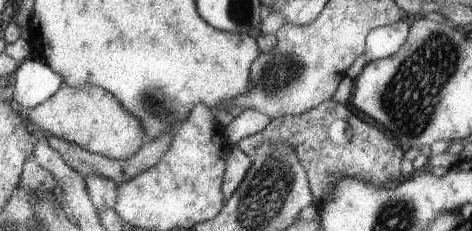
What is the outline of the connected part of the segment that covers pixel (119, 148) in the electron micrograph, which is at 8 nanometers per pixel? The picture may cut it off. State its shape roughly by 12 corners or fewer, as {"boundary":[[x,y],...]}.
{"boundary":[[63,85],[25,119],[93,155],[149,137],[109,91]]}

